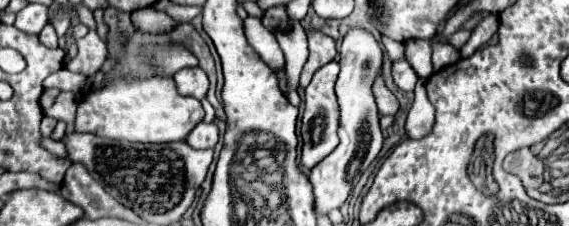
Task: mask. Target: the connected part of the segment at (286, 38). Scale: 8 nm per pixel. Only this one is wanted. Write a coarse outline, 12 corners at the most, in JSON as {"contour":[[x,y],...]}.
{"contour":[[289,21],[275,35],[291,83],[287,97],[299,107],[295,89],[309,54],[300,22]]}

